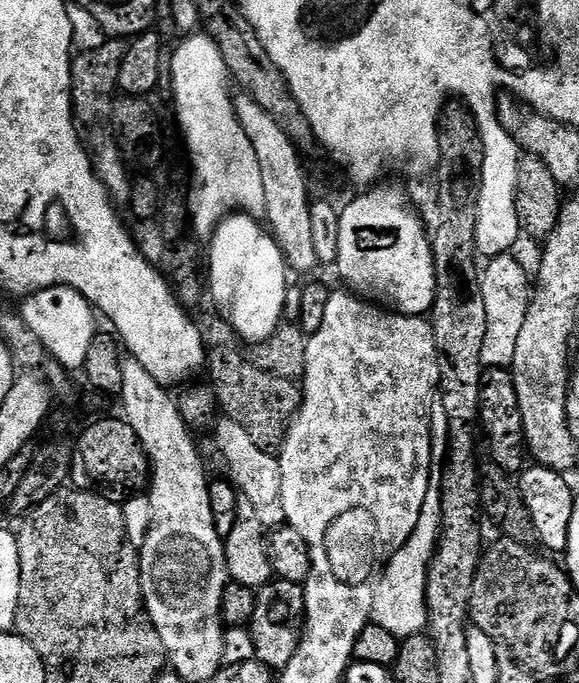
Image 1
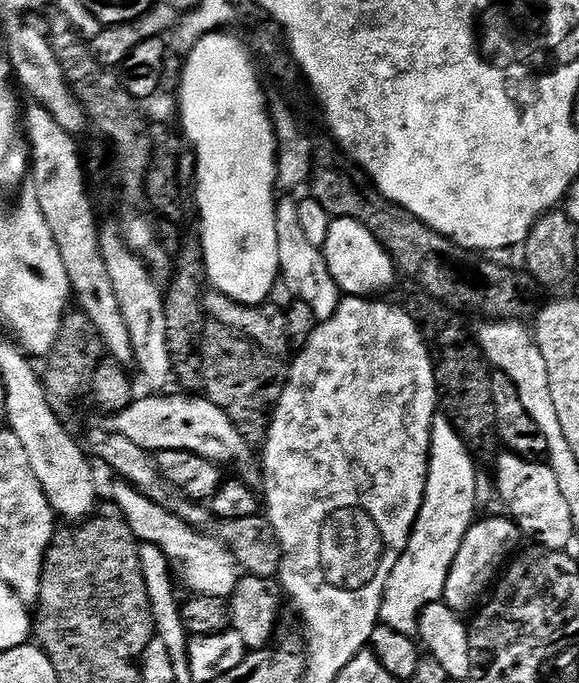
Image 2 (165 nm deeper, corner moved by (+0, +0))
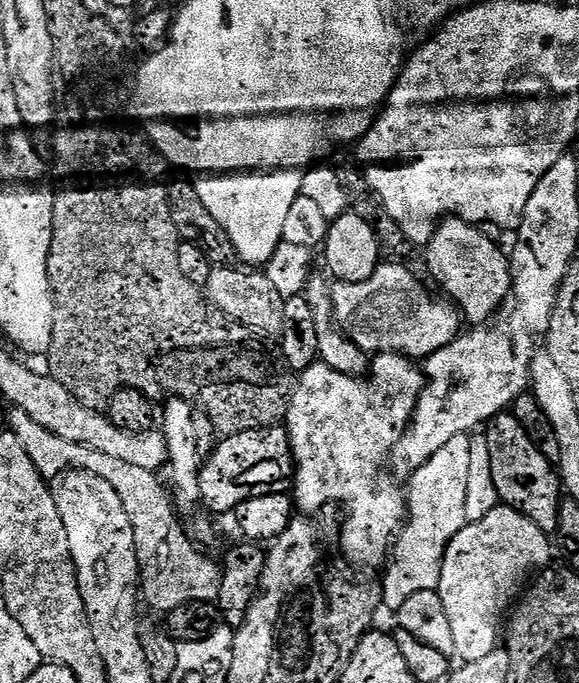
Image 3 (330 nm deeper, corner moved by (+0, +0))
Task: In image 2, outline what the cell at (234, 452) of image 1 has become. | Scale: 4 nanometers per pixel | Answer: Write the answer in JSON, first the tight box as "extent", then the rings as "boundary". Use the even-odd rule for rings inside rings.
{"extent":[111,394,261,486],"boundary":[[[200,394],[148,395],[150,396],[144,396],[141,400],[140,397],[133,399],[132,404],[126,406],[126,410],[115,413],[111,417],[111,431],[130,438],[130,442],[153,454],[166,450],[186,450],[221,466],[236,464],[244,467],[241,477],[252,486],[261,481],[261,471],[257,467],[254,469],[249,466],[254,458],[253,447],[216,403]]]}

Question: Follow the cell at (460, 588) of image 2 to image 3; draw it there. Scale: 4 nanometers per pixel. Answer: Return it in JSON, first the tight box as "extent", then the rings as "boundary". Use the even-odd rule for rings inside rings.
{"extent":[438,506,554,664],"boundary":[[[497,506],[480,521],[465,524],[464,529],[449,542],[442,562],[438,591],[442,598],[442,606],[446,606],[446,618],[450,618],[456,656],[462,658],[464,664],[478,662],[491,652],[497,651],[496,643],[499,640],[501,643],[502,625],[505,623],[510,605],[517,599],[521,589],[529,583],[530,578],[553,563],[552,552],[554,556],[554,544],[549,533],[538,530],[538,526],[530,522],[530,518],[507,506]]]}

